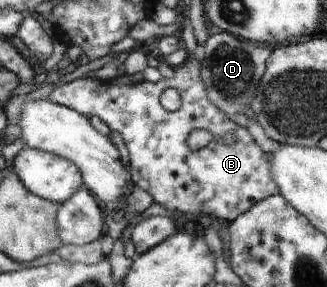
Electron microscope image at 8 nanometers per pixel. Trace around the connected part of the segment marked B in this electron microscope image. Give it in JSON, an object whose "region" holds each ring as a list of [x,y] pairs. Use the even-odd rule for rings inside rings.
{"region":[[[198,45],[194,54],[189,58],[189,63],[178,65],[171,78],[162,78],[158,82],[139,81],[135,85],[116,85],[111,79],[101,81],[93,78],[76,78],[61,87],[55,87],[48,96],[49,101],[73,108],[81,114],[91,117],[99,117],[109,129],[119,131],[129,151],[129,159],[134,185],[148,191],[154,203],[160,203],[169,214],[174,211],[179,213],[193,213],[193,215],[211,215],[217,217],[219,222],[229,225],[251,210],[256,203],[279,194],[280,189],[272,175],[272,155],[253,140],[247,128],[239,126],[235,122],[221,114],[208,98],[203,78],[200,74],[201,62],[205,58],[204,46]],[[168,87],[174,87],[181,95],[182,103],[176,111],[165,110],[159,104],[159,96]],[[194,129],[207,129],[213,134],[211,142],[199,151],[191,151],[186,143],[187,136]],[[233,133],[235,141],[226,143],[225,135]]]}

